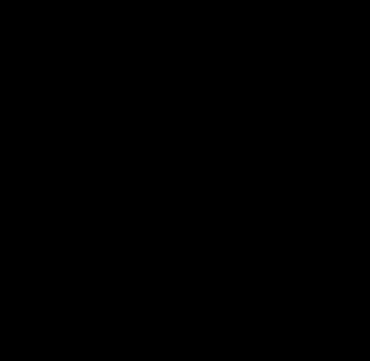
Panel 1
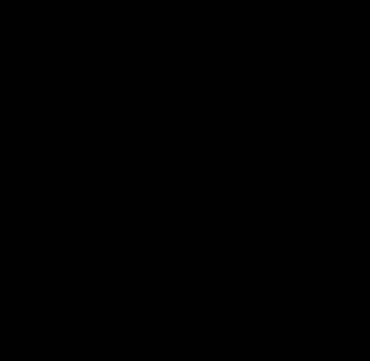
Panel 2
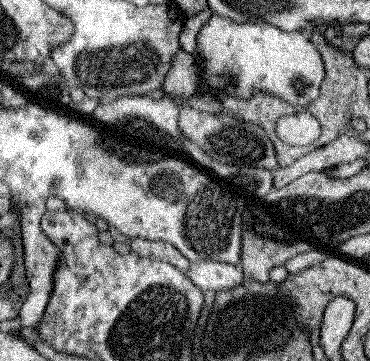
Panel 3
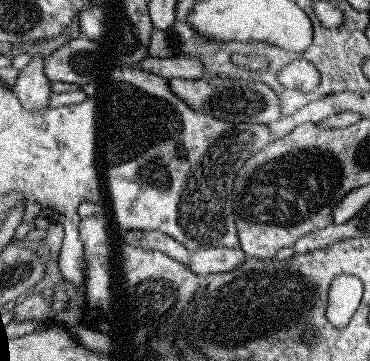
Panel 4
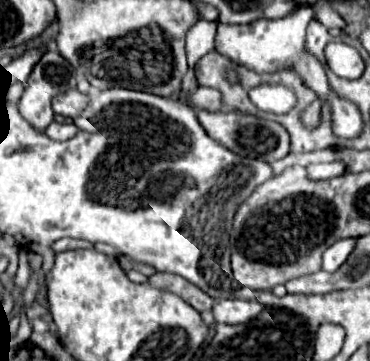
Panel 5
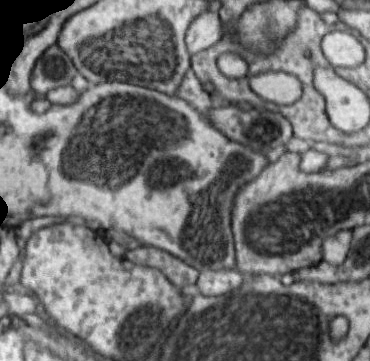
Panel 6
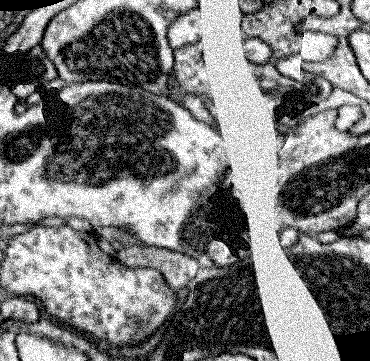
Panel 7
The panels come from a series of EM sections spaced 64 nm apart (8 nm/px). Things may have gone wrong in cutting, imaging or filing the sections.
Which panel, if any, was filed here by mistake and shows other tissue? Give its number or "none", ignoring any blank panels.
none

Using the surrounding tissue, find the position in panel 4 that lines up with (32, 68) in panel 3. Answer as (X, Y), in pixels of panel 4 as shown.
(64, 43)

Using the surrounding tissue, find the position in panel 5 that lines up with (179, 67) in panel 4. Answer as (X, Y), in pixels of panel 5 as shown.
(202, 97)

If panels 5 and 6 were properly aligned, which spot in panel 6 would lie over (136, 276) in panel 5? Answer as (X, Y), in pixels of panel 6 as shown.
(116, 250)

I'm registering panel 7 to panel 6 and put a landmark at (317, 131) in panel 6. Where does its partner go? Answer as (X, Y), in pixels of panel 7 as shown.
(356, 87)

